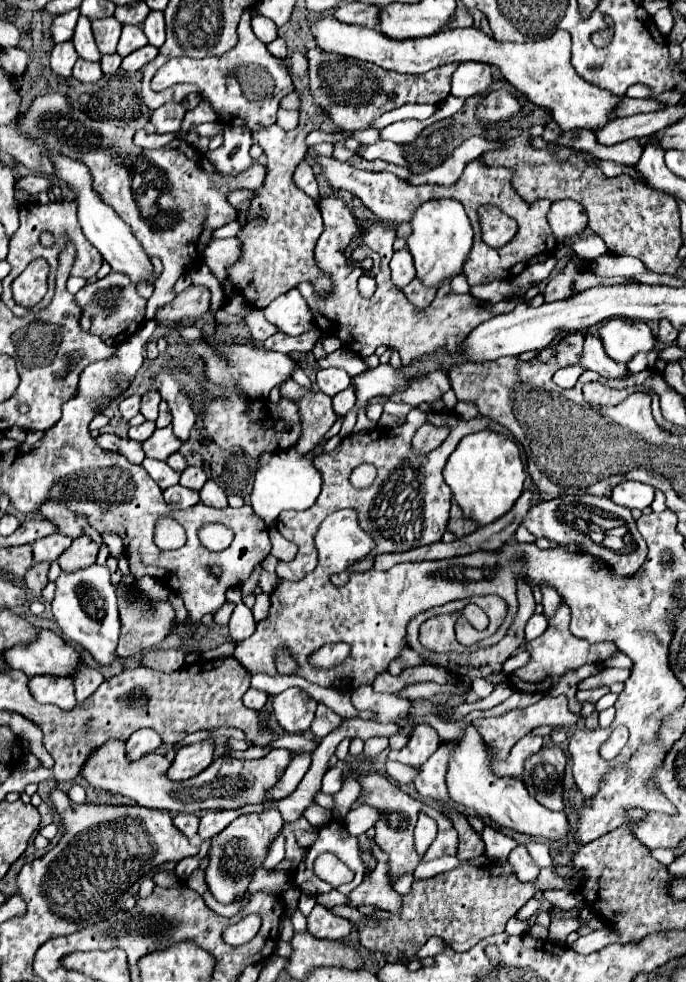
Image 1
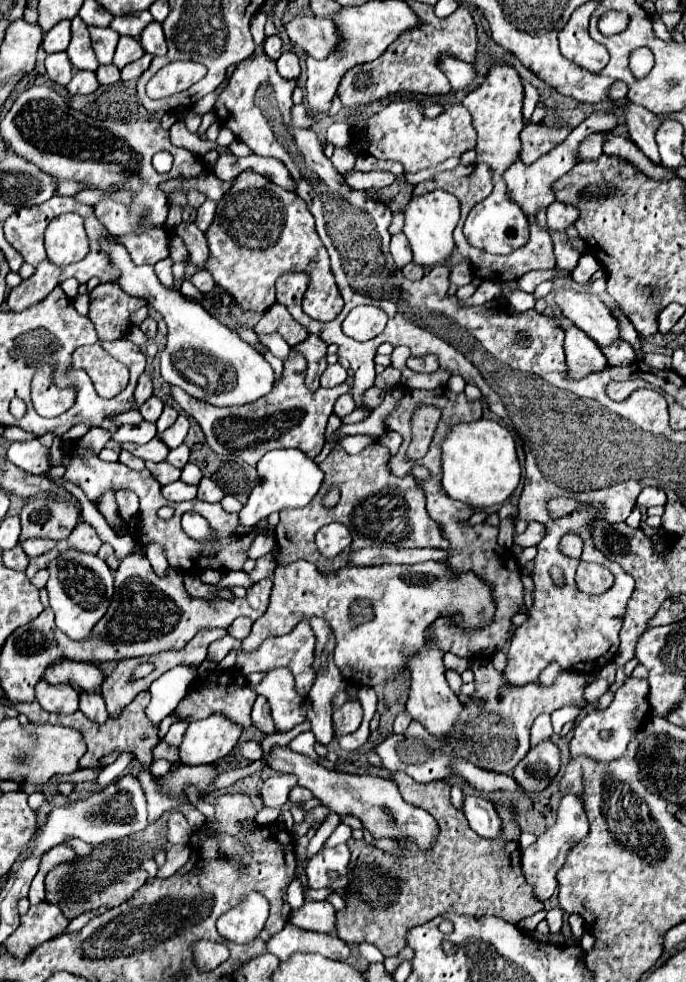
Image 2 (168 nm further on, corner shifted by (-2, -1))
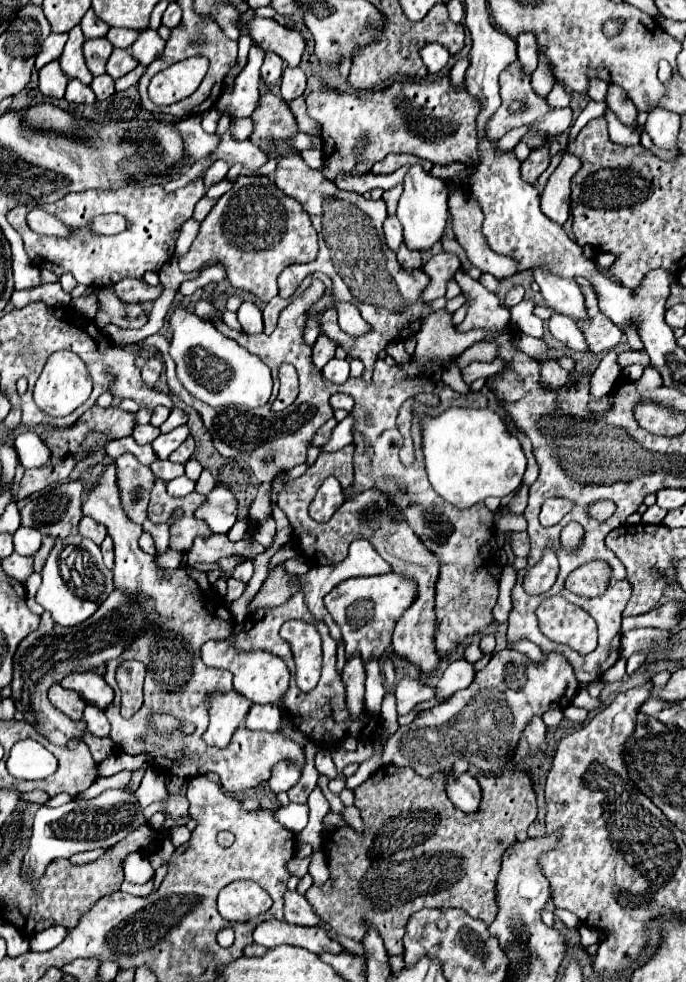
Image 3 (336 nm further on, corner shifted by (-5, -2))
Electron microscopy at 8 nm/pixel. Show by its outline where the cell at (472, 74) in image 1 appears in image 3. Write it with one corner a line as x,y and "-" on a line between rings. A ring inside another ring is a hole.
437,42
427,44
427,46
421,48
421,60
423,60
423,64
427,66
429,74
441,72
441,70
447,66
449,56
451,56
451,54
447,52
447,48
443,48
443,46
437,44

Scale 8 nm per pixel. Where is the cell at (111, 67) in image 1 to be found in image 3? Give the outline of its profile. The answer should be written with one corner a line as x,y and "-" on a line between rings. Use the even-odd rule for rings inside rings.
103,74
103,76
93,78
93,82
91,82
91,90
95,92
97,100
107,100
107,98
115,92
115,82
109,80
107,74

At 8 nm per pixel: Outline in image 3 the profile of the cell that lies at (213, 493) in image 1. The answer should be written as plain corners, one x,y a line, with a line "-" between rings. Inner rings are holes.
203,470
203,474
199,476
199,480
195,482
195,492
199,492
199,494
209,494
211,490
215,488
215,480
213,480
213,476
211,476
211,472
209,470

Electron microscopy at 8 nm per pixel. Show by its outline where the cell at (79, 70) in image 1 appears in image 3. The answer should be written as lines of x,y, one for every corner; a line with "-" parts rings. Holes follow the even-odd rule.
71,80
65,92
65,100
73,102
73,104
93,104
95,102
95,94
89,86
81,84
79,80

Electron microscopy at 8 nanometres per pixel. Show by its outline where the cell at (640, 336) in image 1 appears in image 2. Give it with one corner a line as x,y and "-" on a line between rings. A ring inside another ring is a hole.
556,289
554,299
564,315
600,347
608,347
612,341
620,341
620,323
596,295
588,291

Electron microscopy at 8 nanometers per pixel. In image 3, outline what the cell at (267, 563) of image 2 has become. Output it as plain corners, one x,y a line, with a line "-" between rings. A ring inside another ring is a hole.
227,578
227,594
225,594
225,598
229,602
233,602
233,600
237,600
245,592
245,588
247,588
247,584
243,584
243,582
235,580
235,578

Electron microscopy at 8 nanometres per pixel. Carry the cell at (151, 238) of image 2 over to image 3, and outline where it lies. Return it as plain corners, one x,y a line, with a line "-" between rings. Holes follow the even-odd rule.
199,174
191,184
185,188
179,188
175,192
165,192
163,186
145,186
135,188
127,186
123,190
85,190
85,192
71,192
57,200
55,204
45,204
43,208
57,216
59,220
67,222
75,234
67,240
61,238
45,238
35,234
27,222
25,216
29,212
27,206
15,206
7,214
7,222
21,234
27,256
39,264
61,276
63,272
71,272
79,284
85,286
109,286
119,282
121,278
143,278
145,272
153,270
159,272
161,266
173,256
175,240
179,234
179,228
185,220
191,218
193,208
197,200
205,194
203,186
203,174
-
103,212
119,212
129,220
129,228
121,232
121,236
97,236
87,232
87,222
-
83,234
87,234
87,242
83,242
-
63,258
63,260
55,260

